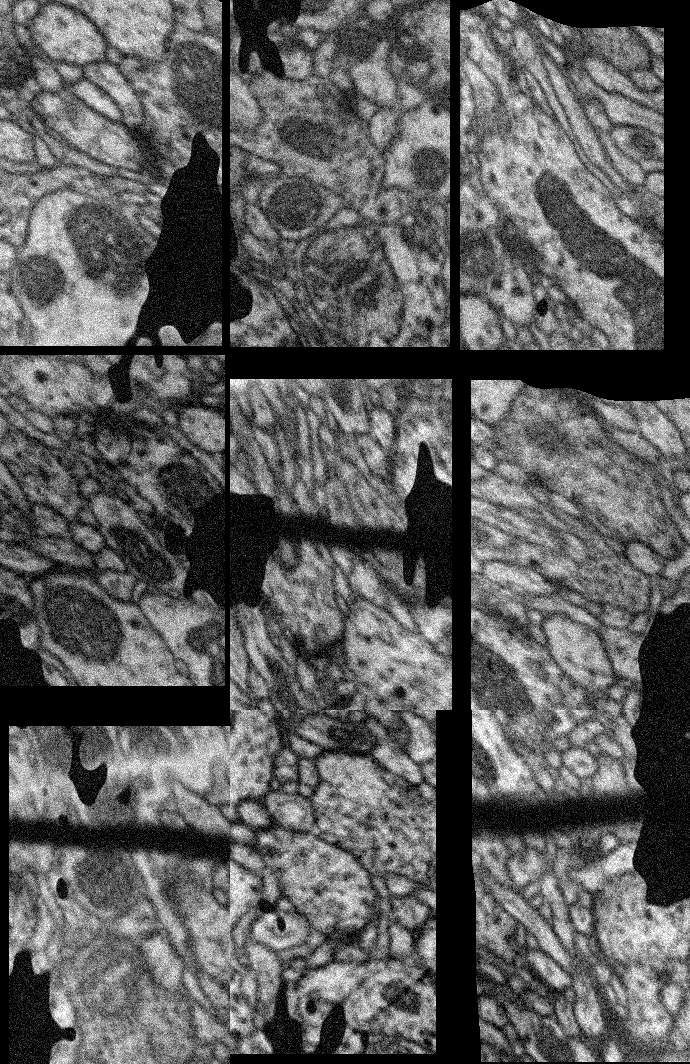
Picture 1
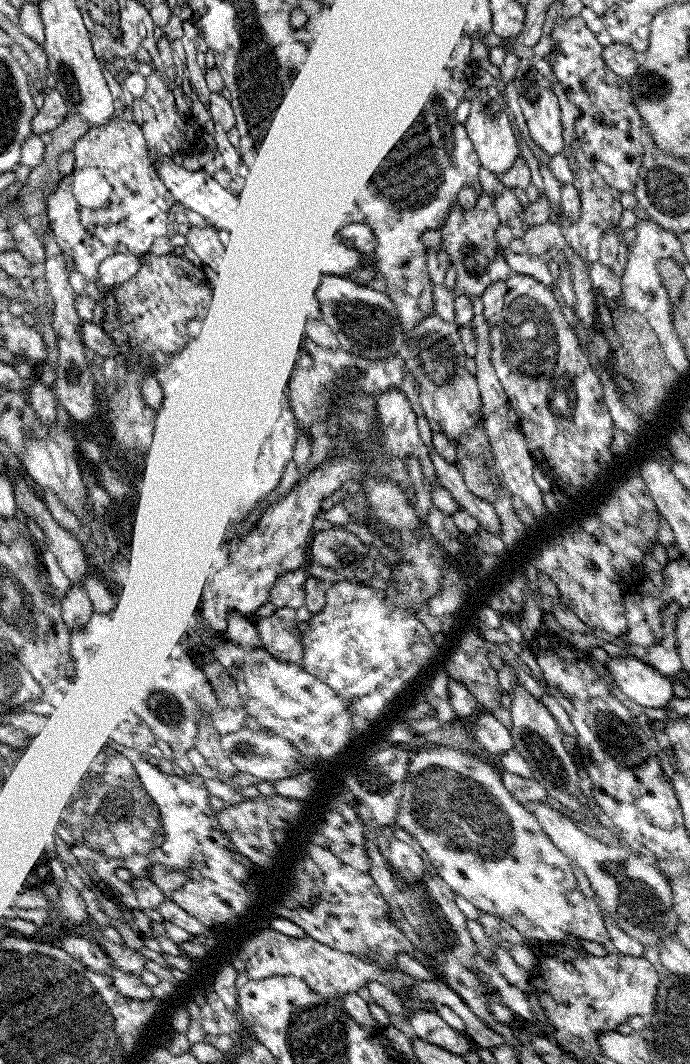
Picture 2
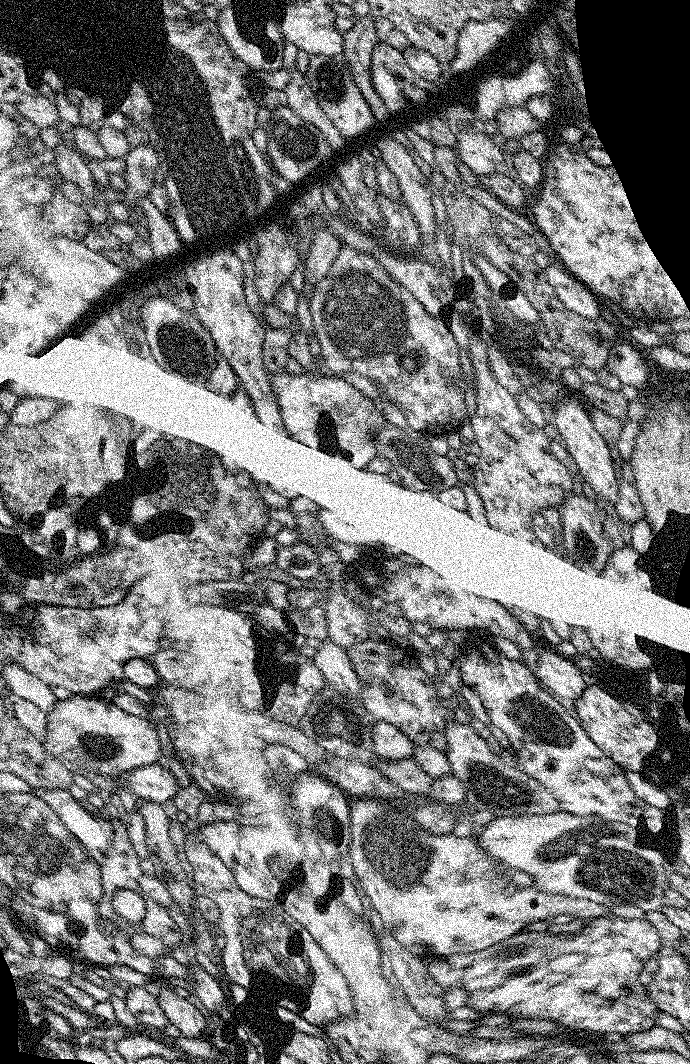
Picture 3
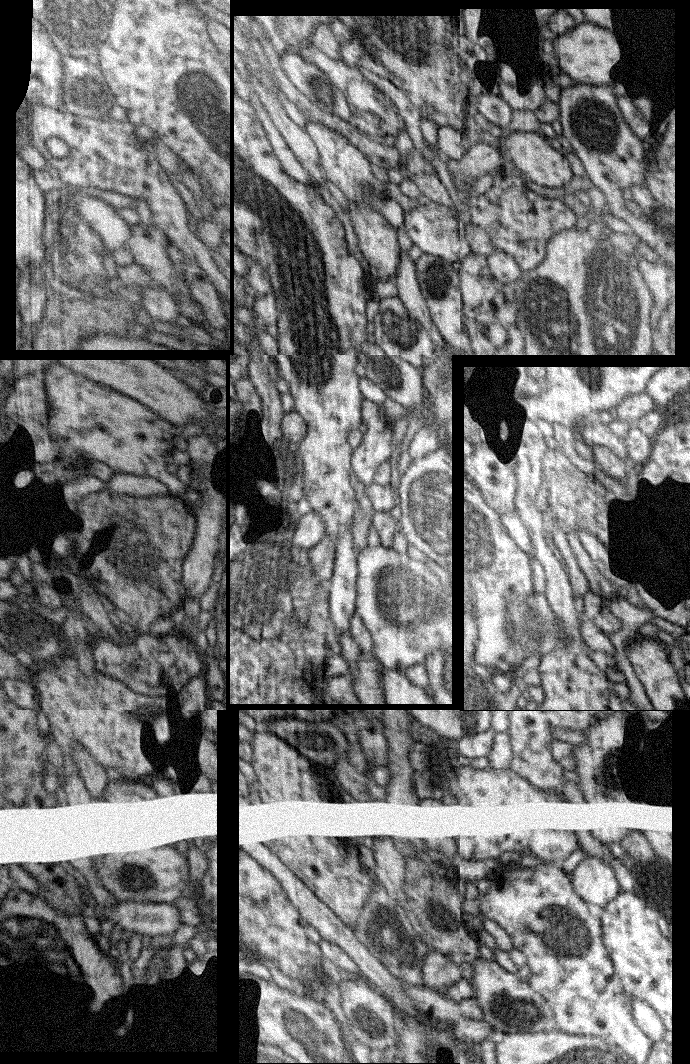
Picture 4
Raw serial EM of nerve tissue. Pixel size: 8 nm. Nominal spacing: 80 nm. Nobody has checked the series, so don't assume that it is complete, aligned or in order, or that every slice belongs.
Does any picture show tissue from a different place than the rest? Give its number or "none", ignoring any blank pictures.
none

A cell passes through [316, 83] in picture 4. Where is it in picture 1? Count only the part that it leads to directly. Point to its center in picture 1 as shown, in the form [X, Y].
[637, 144]

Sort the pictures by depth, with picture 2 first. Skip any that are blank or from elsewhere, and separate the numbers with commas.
2, 1, 3, 4

